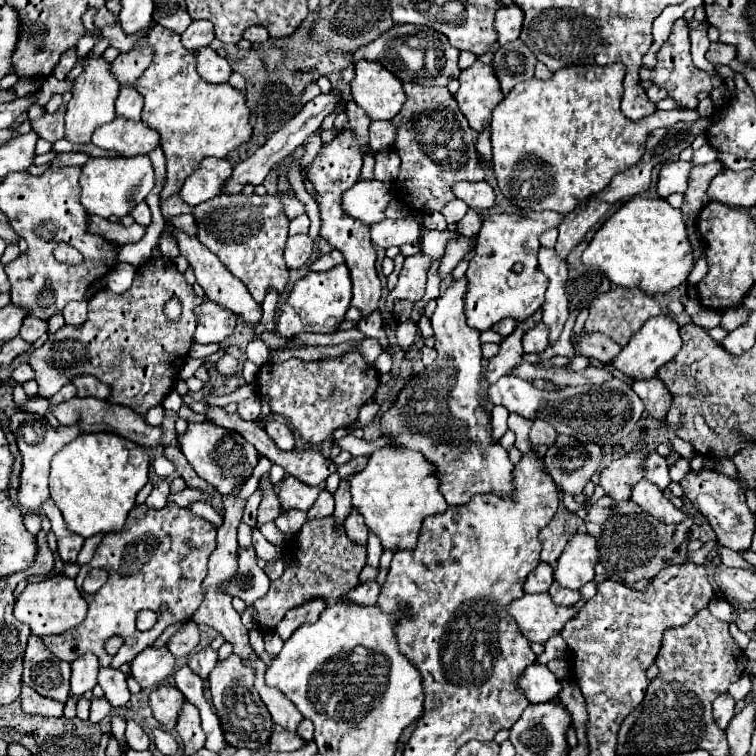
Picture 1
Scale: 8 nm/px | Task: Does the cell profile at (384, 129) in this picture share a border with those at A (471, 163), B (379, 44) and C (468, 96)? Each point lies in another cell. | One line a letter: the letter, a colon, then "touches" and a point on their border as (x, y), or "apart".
A: touches (394, 133)
B: apart
C: apart

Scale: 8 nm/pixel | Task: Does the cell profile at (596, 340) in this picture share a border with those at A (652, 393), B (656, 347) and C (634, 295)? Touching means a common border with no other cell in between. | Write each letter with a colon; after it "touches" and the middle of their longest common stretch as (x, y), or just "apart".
A: apart
B: touches (615, 356)
C: touches (605, 334)

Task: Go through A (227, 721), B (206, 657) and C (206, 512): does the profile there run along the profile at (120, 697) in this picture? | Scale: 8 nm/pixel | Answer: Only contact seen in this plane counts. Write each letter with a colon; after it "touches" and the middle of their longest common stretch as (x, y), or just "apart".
A: apart
B: apart
C: apart

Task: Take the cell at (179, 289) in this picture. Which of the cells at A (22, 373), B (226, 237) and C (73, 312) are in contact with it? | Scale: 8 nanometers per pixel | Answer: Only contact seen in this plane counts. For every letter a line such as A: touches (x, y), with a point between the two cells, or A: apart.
A: touches (31, 369)
B: apart
C: touches (84, 321)

